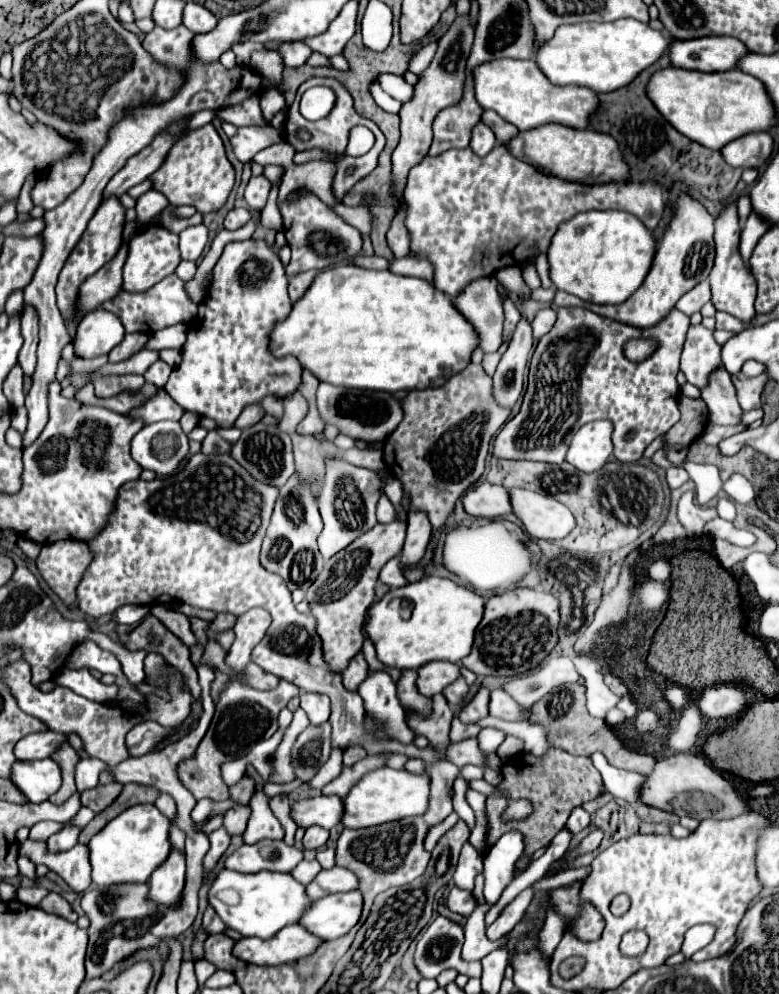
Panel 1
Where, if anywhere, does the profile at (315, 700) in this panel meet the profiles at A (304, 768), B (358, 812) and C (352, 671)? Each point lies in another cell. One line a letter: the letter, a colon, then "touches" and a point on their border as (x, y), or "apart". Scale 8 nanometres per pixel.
A: touches (319, 725)
B: apart
C: apart

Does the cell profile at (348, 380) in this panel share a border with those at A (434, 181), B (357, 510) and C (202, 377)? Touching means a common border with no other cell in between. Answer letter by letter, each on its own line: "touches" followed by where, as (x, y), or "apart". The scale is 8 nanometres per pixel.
A: touches (442, 291)
B: apart
C: touches (287, 354)

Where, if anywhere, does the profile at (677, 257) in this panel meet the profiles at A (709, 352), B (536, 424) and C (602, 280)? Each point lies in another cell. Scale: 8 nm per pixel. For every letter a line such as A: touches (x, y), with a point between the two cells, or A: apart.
A: apart
B: touches (616, 319)
C: touches (626, 299)

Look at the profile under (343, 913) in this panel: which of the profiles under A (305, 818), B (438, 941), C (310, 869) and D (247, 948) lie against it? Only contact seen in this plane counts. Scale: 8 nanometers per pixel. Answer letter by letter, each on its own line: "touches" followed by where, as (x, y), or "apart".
A: apart
B: apart
C: apart
D: touches (310, 931)

